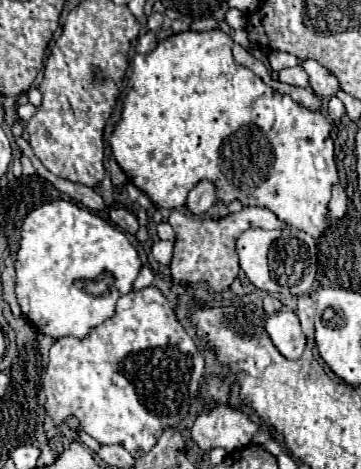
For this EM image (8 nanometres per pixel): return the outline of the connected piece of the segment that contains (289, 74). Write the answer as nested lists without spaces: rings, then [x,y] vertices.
[[[303,67],[281,69],[281,73],[279,73],[279,79],[281,79],[283,83],[289,83],[289,85],[299,85],[299,87],[307,87],[307,85],[309,85],[309,77],[305,75]]]

